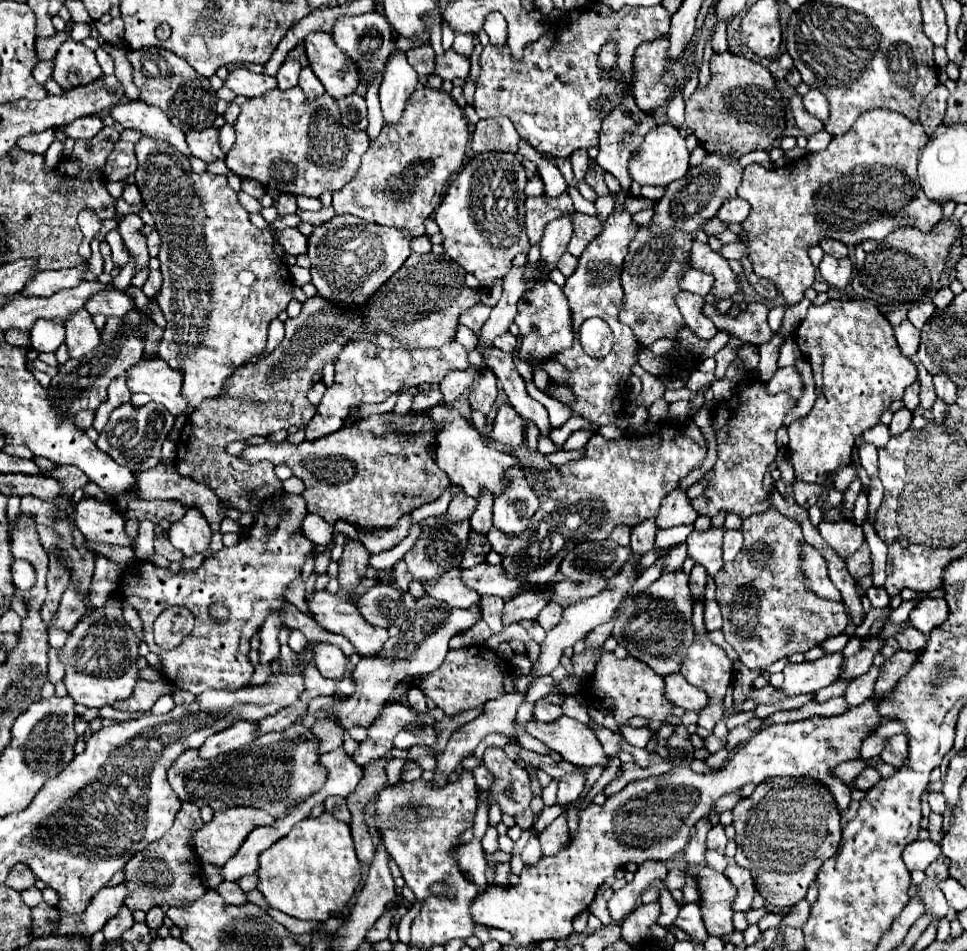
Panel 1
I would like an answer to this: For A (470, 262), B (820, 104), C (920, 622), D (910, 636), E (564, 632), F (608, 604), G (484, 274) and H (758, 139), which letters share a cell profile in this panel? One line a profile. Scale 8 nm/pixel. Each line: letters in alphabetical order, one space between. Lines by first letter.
A G
B
C
D
E F
H

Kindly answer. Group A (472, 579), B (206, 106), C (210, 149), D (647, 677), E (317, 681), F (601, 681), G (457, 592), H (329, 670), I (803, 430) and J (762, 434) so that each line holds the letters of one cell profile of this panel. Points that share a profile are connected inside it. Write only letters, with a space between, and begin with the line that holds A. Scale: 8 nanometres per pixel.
A
B
C
D F
E
G
H
I
J

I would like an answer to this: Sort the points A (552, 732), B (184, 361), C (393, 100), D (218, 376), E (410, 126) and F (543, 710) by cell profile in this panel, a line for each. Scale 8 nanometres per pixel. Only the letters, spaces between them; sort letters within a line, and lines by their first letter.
A
B D
C
E
F

